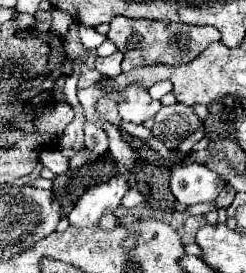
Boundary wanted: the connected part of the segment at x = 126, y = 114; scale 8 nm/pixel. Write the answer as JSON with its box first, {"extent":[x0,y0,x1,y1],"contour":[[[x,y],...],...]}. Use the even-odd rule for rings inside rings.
{"extent":[98,77,160,123],"contour":[[[102,77],[98,85],[106,93],[116,93],[120,97],[118,101],[118,111],[124,121],[132,123],[144,123],[146,119],[152,119],[160,111],[160,101],[154,101],[148,95],[146,87],[140,87],[140,83],[132,83],[126,89],[118,89],[108,77]]]}

